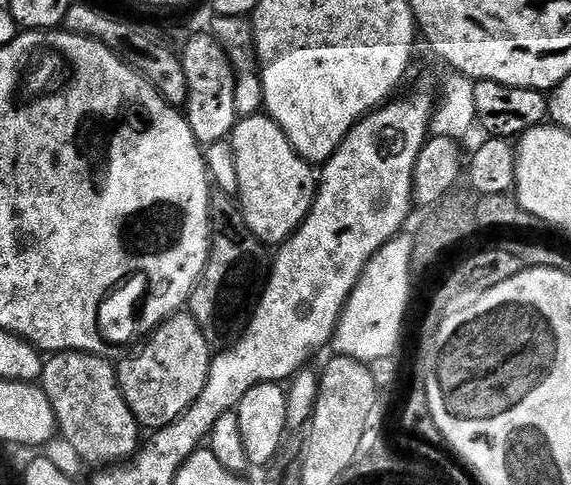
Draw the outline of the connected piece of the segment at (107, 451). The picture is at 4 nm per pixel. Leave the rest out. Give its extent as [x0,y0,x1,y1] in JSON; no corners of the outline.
[39,352,139,467]

